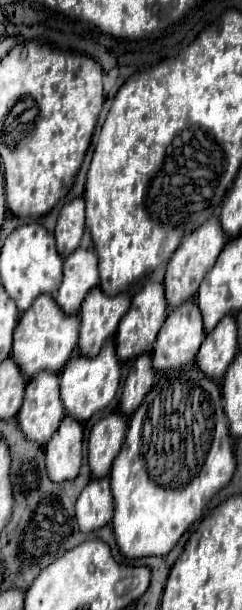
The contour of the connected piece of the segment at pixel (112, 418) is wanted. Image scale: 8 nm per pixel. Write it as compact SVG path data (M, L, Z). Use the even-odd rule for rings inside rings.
M114 411L102 417L90 431L88 437L88 465L92 467L92 477L108 475L112 459L118 455L124 435L128 431L128 419Z

